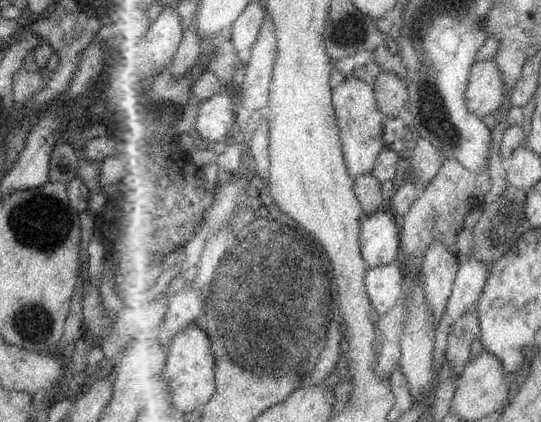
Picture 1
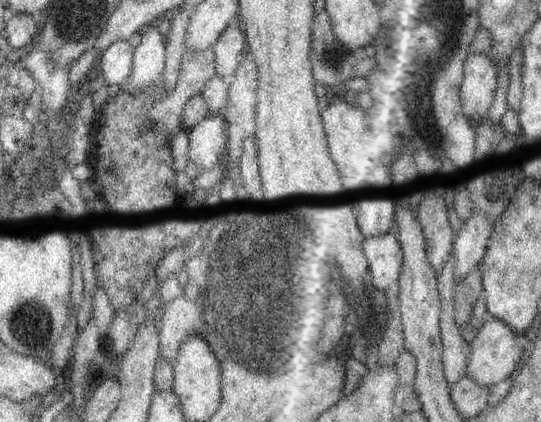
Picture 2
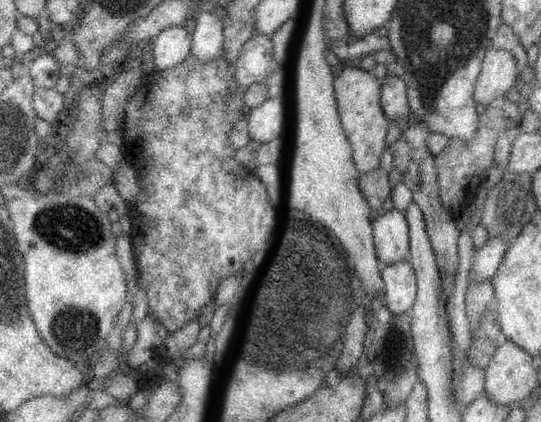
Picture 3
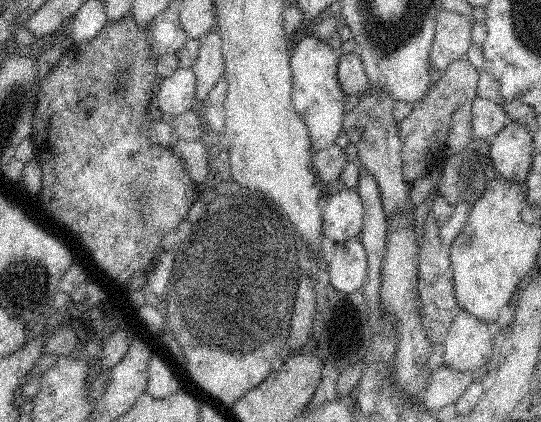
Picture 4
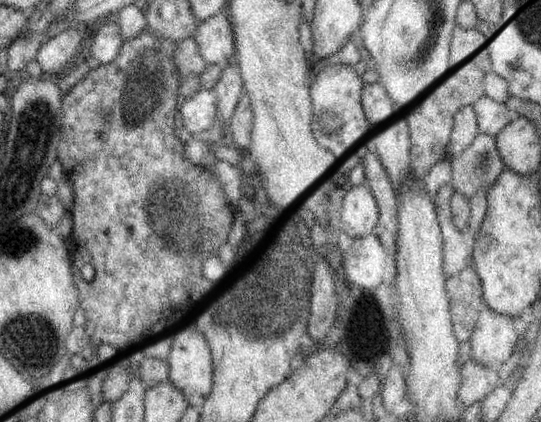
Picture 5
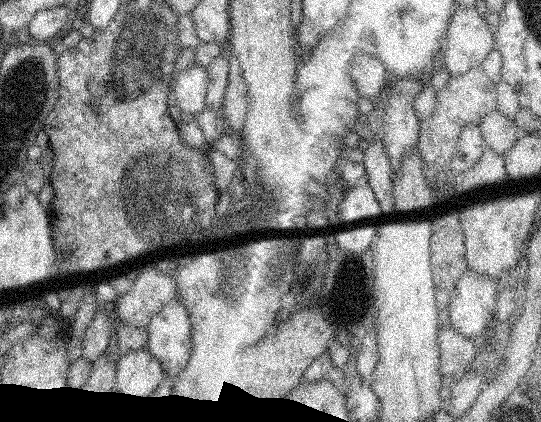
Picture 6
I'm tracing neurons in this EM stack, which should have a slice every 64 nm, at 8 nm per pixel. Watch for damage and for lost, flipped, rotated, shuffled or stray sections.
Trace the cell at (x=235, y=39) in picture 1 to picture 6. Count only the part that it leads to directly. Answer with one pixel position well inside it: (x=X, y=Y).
(x=211, y=18)

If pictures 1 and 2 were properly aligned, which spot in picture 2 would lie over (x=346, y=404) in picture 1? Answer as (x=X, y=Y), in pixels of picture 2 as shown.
(x=354, y=380)

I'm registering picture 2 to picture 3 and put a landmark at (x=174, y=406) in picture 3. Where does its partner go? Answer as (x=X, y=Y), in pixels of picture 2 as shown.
(x=120, y=400)

